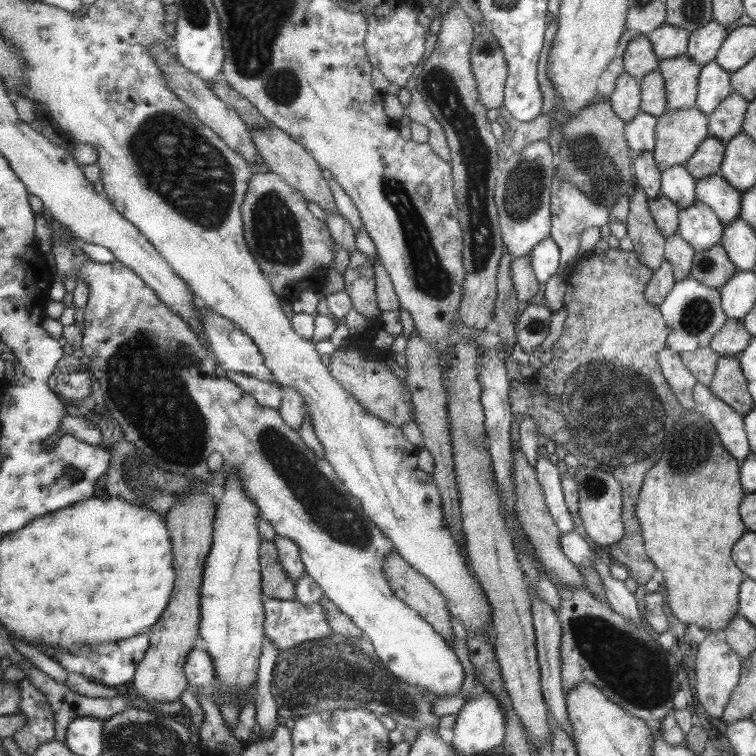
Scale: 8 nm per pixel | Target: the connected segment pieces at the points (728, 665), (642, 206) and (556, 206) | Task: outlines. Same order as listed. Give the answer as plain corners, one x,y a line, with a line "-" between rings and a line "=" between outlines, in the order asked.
710,632
698,647
695,659
696,684
694,688
696,689
696,698
710,717
720,718
723,716
725,706
739,686
740,668
744,668
744,664
740,664
738,655
738,652
717,632
=
640,187
630,196
627,236
634,244
633,252
638,254
642,264
654,272
661,268
662,260
664,260
662,252
665,252
665,249
664,236
660,234
650,214
649,199
=
555,173
552,188
552,213
553,228
550,234
552,241
559,247
560,259
559,268
564,270
568,267
568,262
576,254
580,253
580,237
584,230
588,228
603,227
608,224
609,209
588,198
576,186
570,184
567,180
560,180

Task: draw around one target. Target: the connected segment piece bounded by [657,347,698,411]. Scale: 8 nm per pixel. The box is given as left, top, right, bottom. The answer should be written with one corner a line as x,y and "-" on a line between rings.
665,347
659,351
658,364
665,380
677,395
684,410
692,411
696,407
693,397
698,380
689,372
688,366
681,360
681,353

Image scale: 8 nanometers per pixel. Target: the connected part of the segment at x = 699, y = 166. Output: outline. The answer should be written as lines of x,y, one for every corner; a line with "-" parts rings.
709,137
701,142
697,152
685,164
694,180
720,173
721,164
725,160
725,145
726,143
718,140
717,137

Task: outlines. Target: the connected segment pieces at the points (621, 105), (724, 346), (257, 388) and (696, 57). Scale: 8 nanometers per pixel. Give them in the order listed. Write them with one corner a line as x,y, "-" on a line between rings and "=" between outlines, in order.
624,71
615,81
614,92
608,96
609,103
613,104
613,111
628,123
641,112
640,83
641,79
=
730,318
725,326
713,336
709,346
720,357
730,356
739,358
742,351
749,346
753,338
752,334
745,327
743,319
=
226,372
226,377
236,383
240,389
245,390
246,394
253,395
258,404
273,409
281,407
283,394
281,386
278,384
270,383
270,381
258,381
256,377
236,374
236,372
=
711,21
689,35
689,46
685,55
702,67
717,58
718,51
727,40
728,30
726,26

